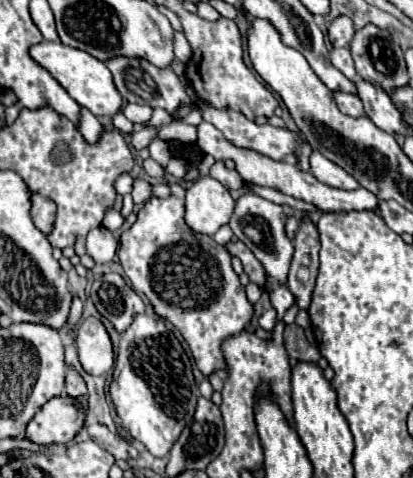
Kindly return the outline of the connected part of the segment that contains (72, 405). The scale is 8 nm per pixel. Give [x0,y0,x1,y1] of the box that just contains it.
[27,397,83,445]

